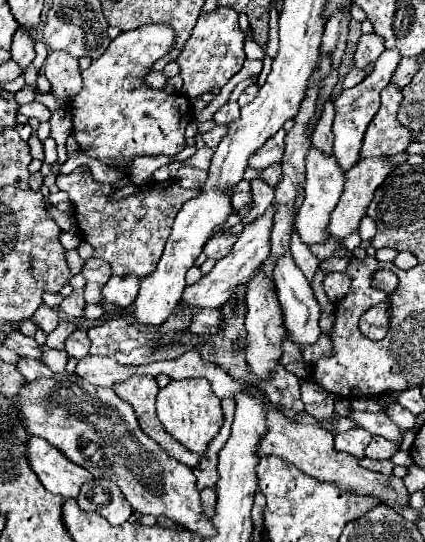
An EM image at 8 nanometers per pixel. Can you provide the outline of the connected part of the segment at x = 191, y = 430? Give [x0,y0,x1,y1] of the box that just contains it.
[157,377,223,455]

